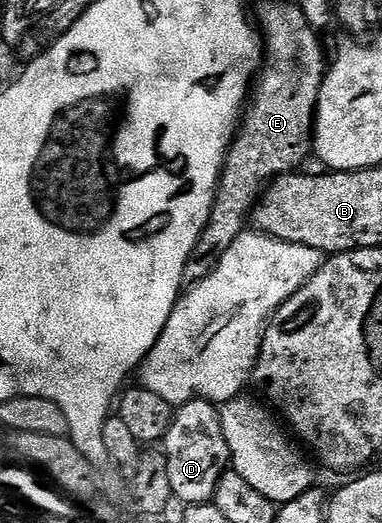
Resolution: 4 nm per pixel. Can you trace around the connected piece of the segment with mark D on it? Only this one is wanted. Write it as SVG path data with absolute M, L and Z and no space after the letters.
M190 399L174 412L164 440L168 481L175 499L187 505L213 500L220 477L231 466L228 442L221 428L219 408L207 399Z

